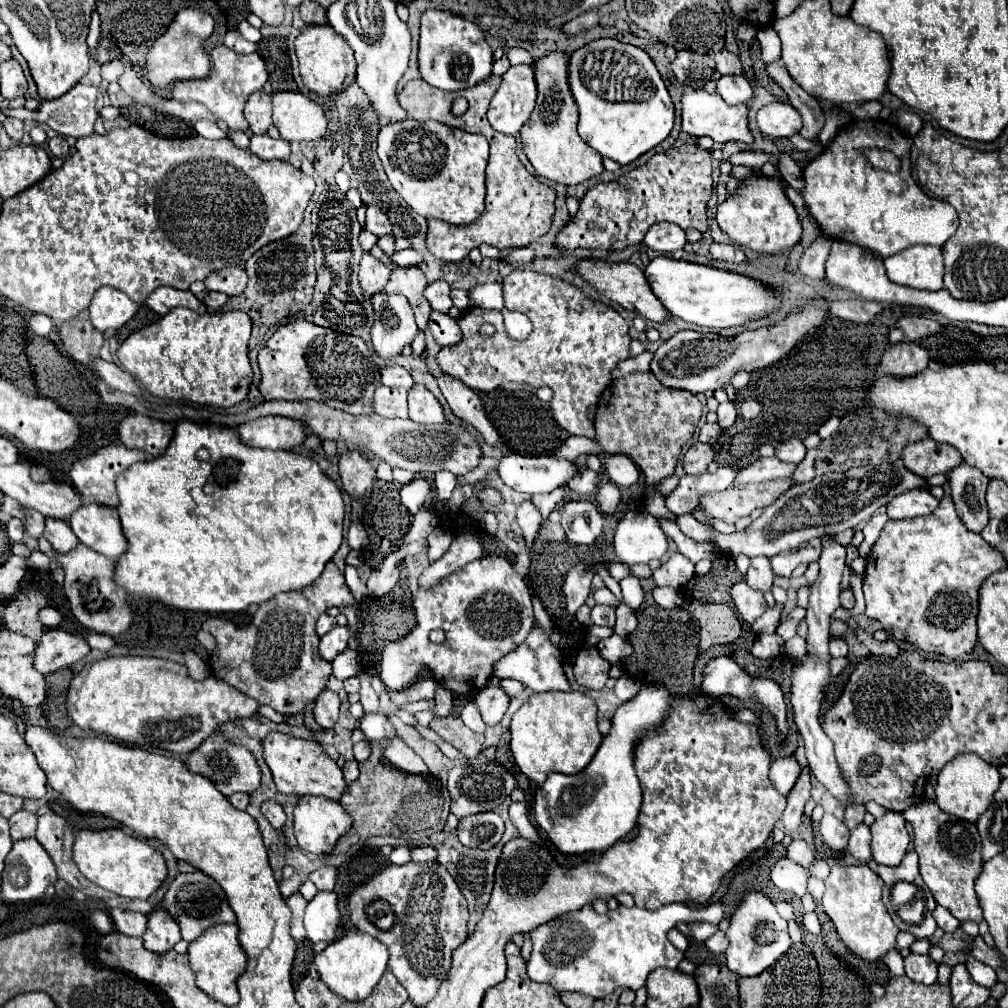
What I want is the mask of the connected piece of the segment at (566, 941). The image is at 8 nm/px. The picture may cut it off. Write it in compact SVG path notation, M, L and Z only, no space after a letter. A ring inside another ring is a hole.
M668 904L654 912L644 908L618 906L610 914L596 914L592 906L578 912L564 914L530 932L532 960L528 962L528 976L534 982L546 982L556 990L584 992L594 998L604 998L616 988L638 990L646 976L656 968L678 968L684 954L678 952L666 938L668 930L678 922L690 920L722 920L724 908L720 904L690 908L686 904Z

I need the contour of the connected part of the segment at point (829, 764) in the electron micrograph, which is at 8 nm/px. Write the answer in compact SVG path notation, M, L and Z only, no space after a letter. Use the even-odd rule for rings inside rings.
M826 534L822 538L822 554L820 554L818 564L820 564L820 576L810 588L810 604L806 610L806 622L808 622L806 650L808 652L792 668L790 702L794 708L794 722L806 744L806 758L808 758L808 766L810 766L812 774L816 776L818 782L822 782L828 788L828 792L834 798L838 798L842 804L850 804L850 790L848 790L848 784L840 778L832 740L824 734L824 730L820 726L820 704L824 698L824 690L830 684L830 660L832 660L832 656L828 652L828 644L830 644L828 628L830 628L832 612L840 606L840 600L838 600L840 580L842 580L842 572L846 566L846 548L842 544L838 544L830 534Z

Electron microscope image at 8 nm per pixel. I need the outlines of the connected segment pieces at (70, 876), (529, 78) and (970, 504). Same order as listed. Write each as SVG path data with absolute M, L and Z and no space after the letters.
M44 814L38 818L38 828L36 828L36 840L42 844L42 848L50 854L56 870L58 870L58 878L62 878L66 884L70 884L74 890L80 890L82 894L86 894L88 898L98 898L102 902L106 902L108 908L116 908L116 906L122 906L124 910L140 911L145 914L149 914L155 909L162 906L153 906L147 900L128 900L128 898L120 898L118 894L112 894L112 892L106 892L102 888L98 888L96 884L88 882L80 872L78 868L72 864L72 842L74 842L74 832L72 832L72 826L60 818L58 814Z
M532 64L510 66L488 108L488 122L502 134L516 136L528 122L536 104L536 80Z
M960 464L956 470L948 472L948 484L952 492L952 500L956 512L964 526L972 532L982 532L988 524L988 506L986 506L986 490L988 478L980 474L980 470Z

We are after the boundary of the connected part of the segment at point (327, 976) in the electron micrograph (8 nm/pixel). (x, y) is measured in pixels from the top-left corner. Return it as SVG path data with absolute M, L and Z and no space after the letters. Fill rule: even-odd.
M350 932L344 938L332 942L326 946L326 950L322 950L316 958L316 970L320 974L320 980L336 994L346 998L348 1002L354 1000L364 1000L368 998L368 994L372 994L372 990L376 988L376 984L380 982L384 970L386 970L386 962L388 962L388 950L382 942L378 942L376 938L364 934L364 932Z

